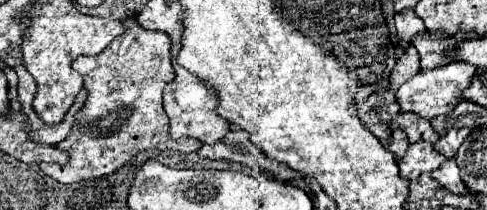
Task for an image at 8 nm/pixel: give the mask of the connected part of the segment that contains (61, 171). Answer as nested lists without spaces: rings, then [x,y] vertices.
[[[127,16],[121,22],[125,32],[101,54],[79,56],[73,62],[73,68],[85,80],[83,88],[89,92],[89,98],[77,112],[77,122],[67,140],[57,144],[61,150],[69,152],[69,164],[41,164],[41,170],[57,182],[77,184],[113,174],[139,152],[149,148],[179,152],[197,152],[201,148],[201,142],[195,138],[169,138],[169,118],[163,110],[163,86],[173,80],[169,58],[171,40],[163,32],[141,28],[133,16]]]

